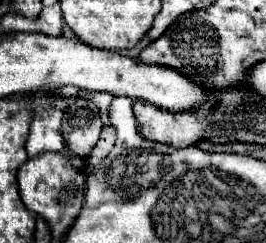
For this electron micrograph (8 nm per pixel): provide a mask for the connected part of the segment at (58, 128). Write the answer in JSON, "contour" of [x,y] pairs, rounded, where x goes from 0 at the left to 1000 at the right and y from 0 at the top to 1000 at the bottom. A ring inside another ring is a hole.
{"contour":[[[158,403],[128,412],[128,444],[135,477],[113,510],[98,576],[105,642],[128,650],[165,626],[218,626],[256,650],[256,667],[271,675],[271,691],[286,691],[286,708],[308,708],[331,642],[263,642],[263,609],[248,609],[233,576],[233,461],[173,428],[173,412]]]}

